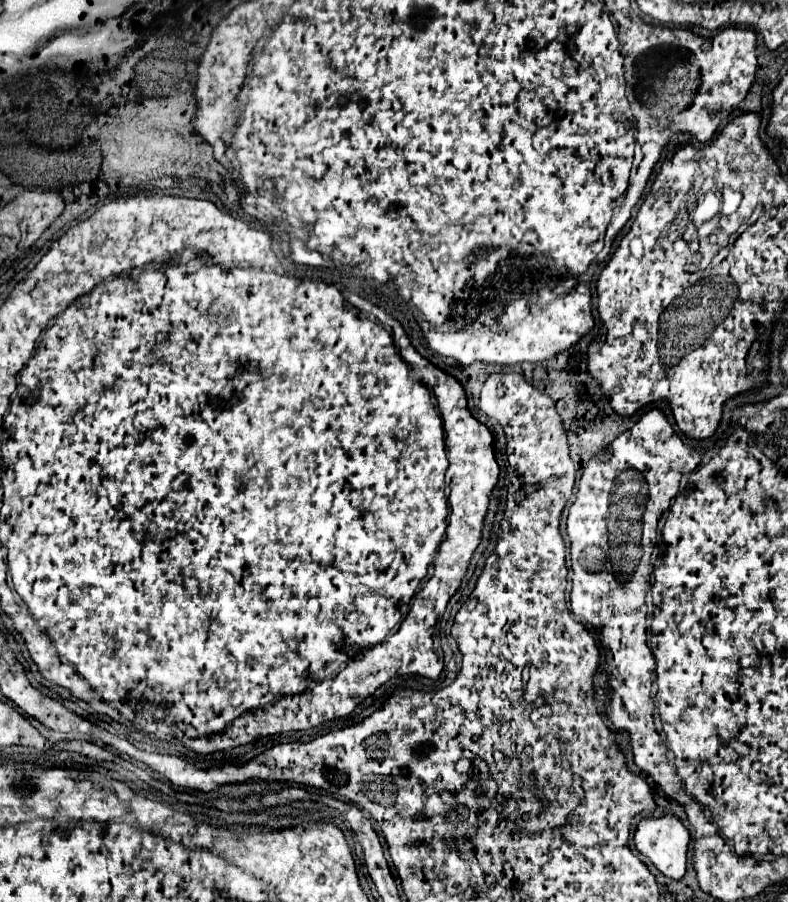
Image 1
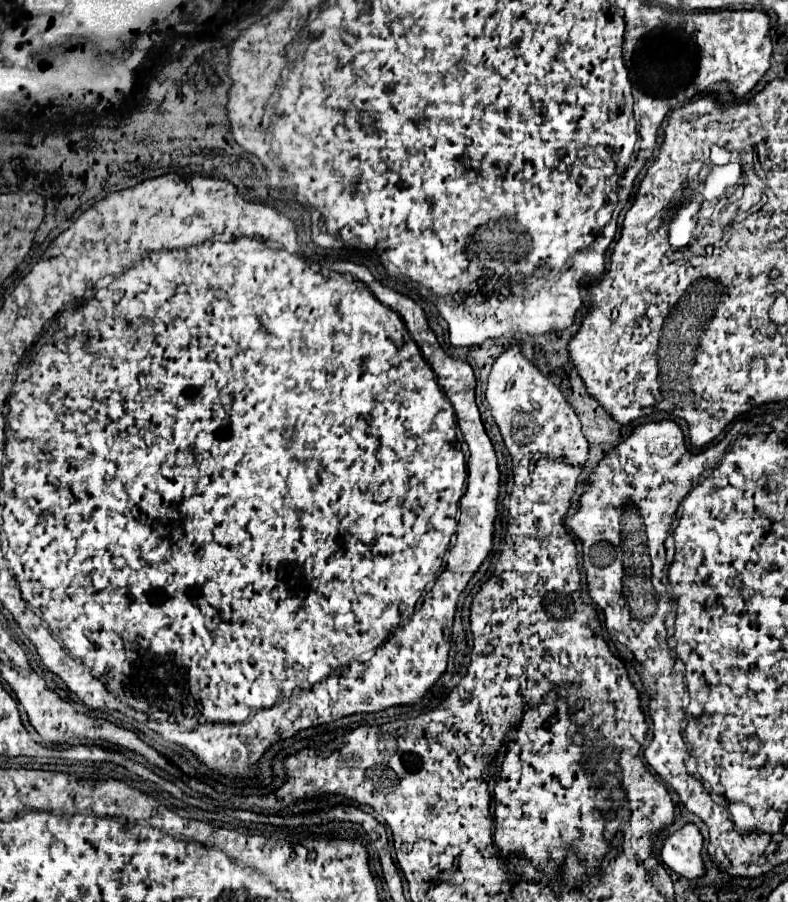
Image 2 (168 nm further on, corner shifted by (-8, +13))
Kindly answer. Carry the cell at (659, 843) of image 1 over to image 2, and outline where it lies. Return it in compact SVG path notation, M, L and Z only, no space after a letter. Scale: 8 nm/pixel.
M694 824L682 826L670 838L666 838L662 848L664 864L676 874L696 880L704 876L704 860L702 860L702 834Z

